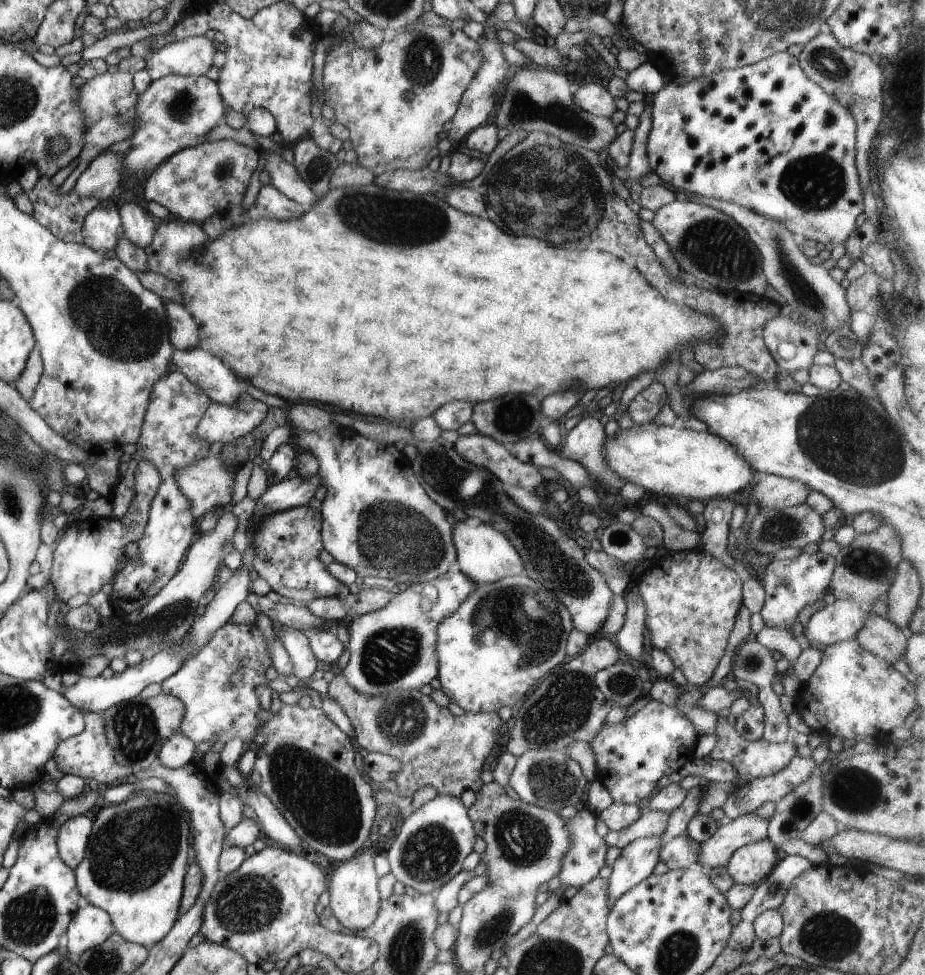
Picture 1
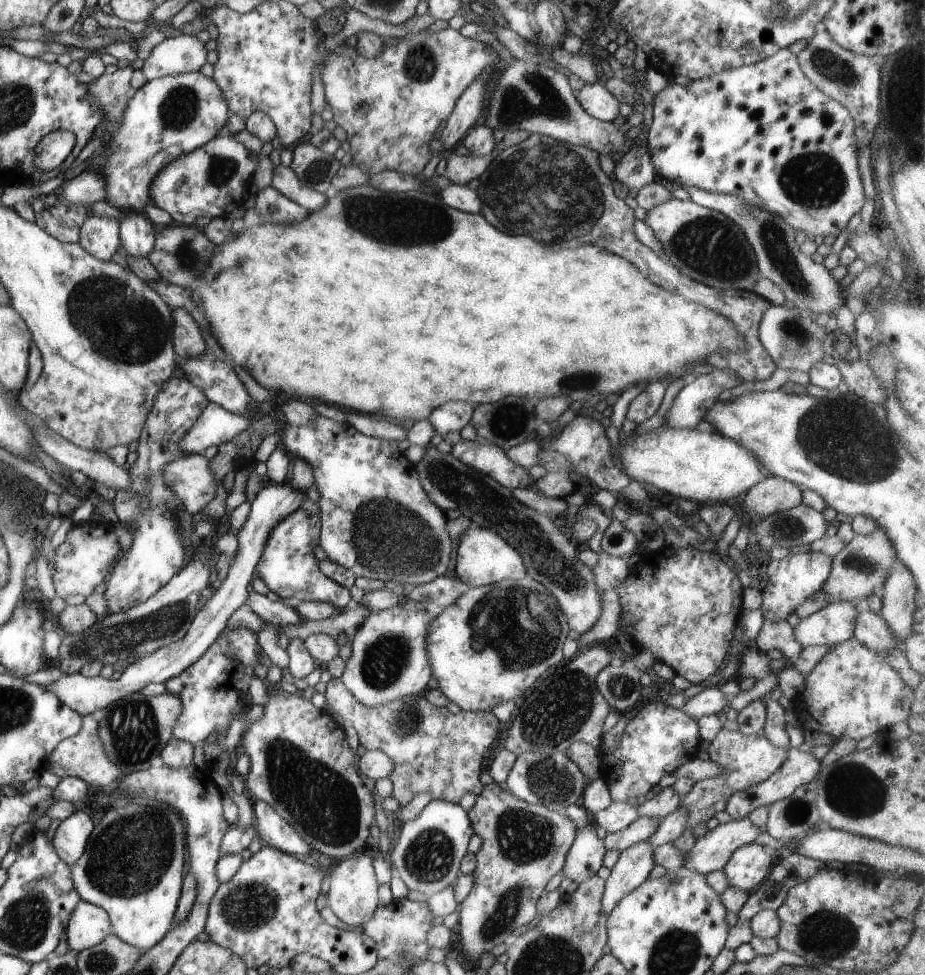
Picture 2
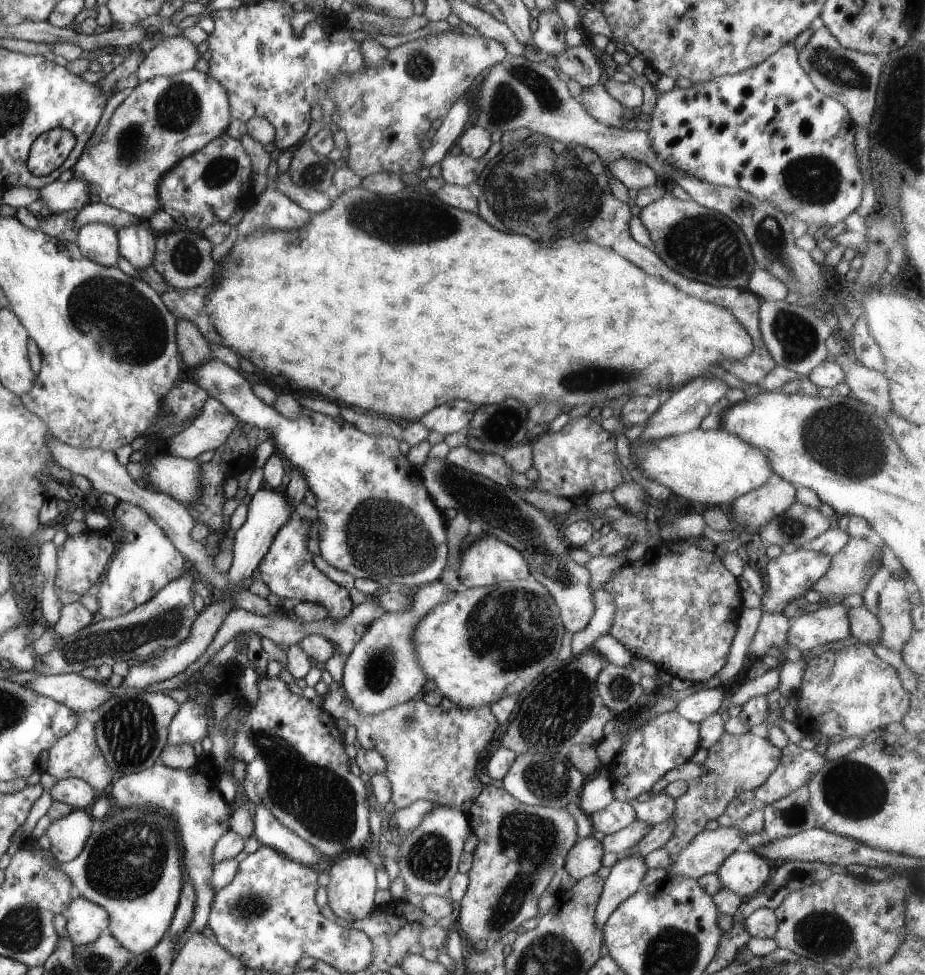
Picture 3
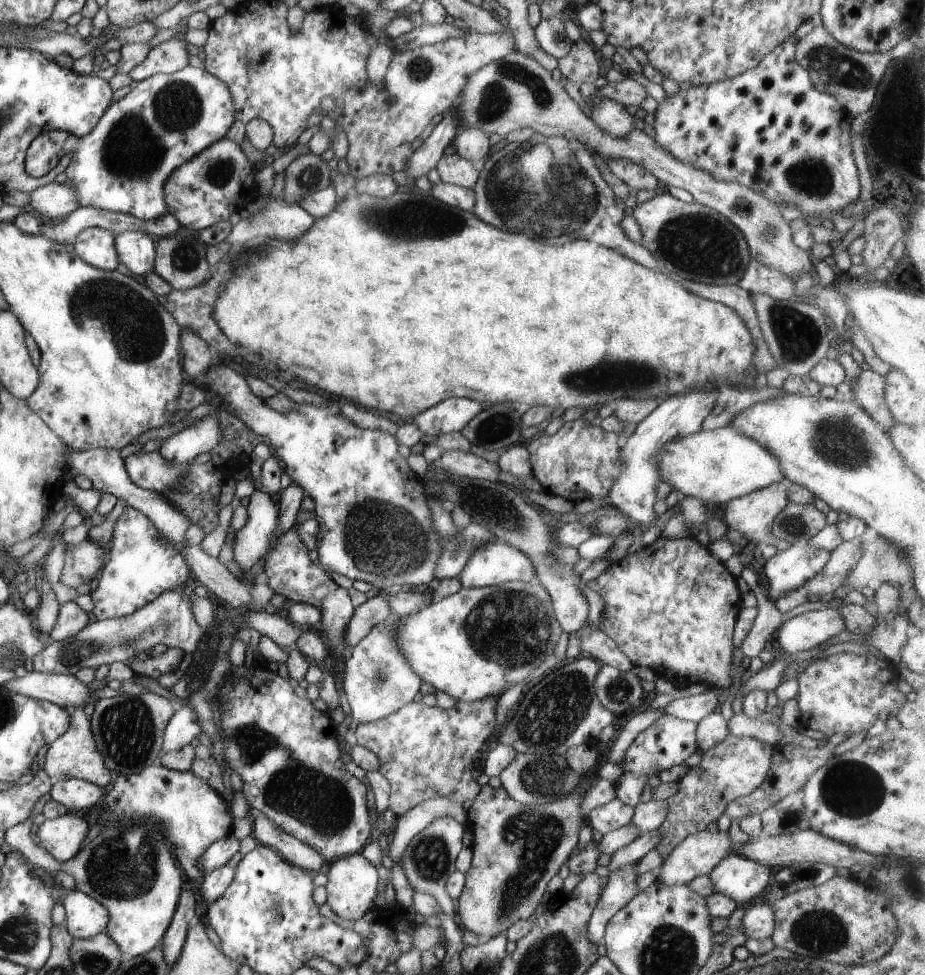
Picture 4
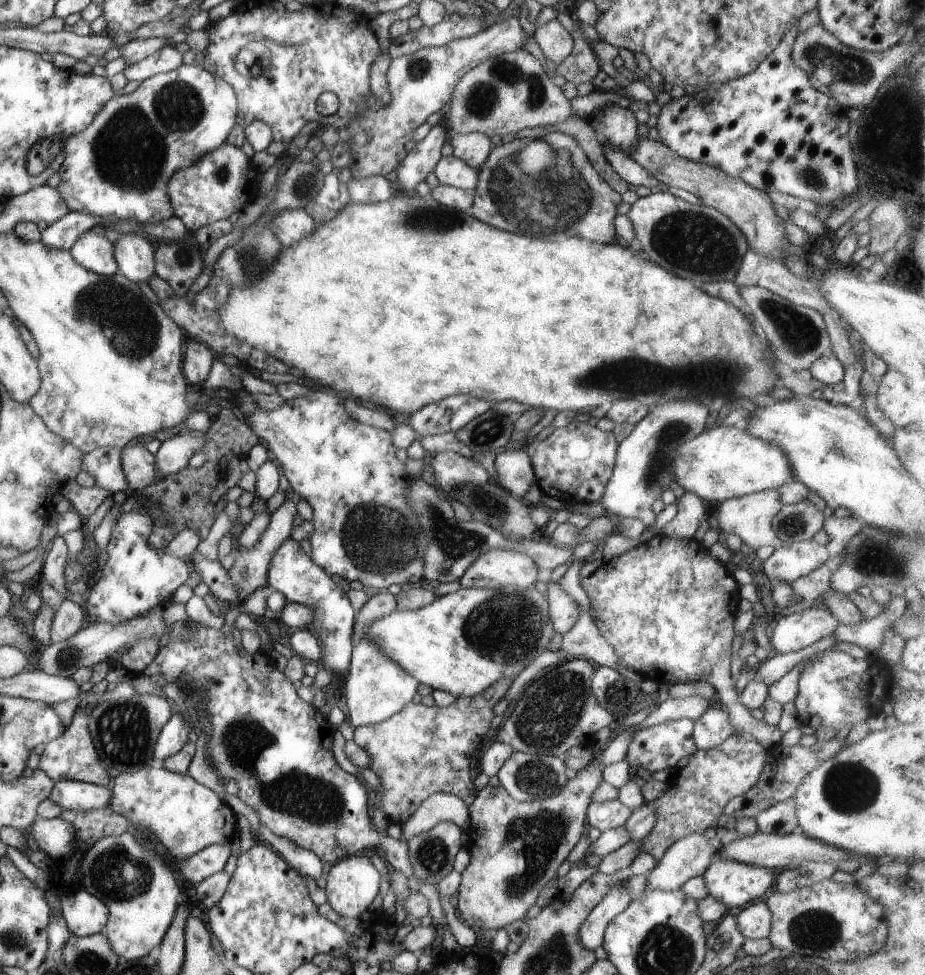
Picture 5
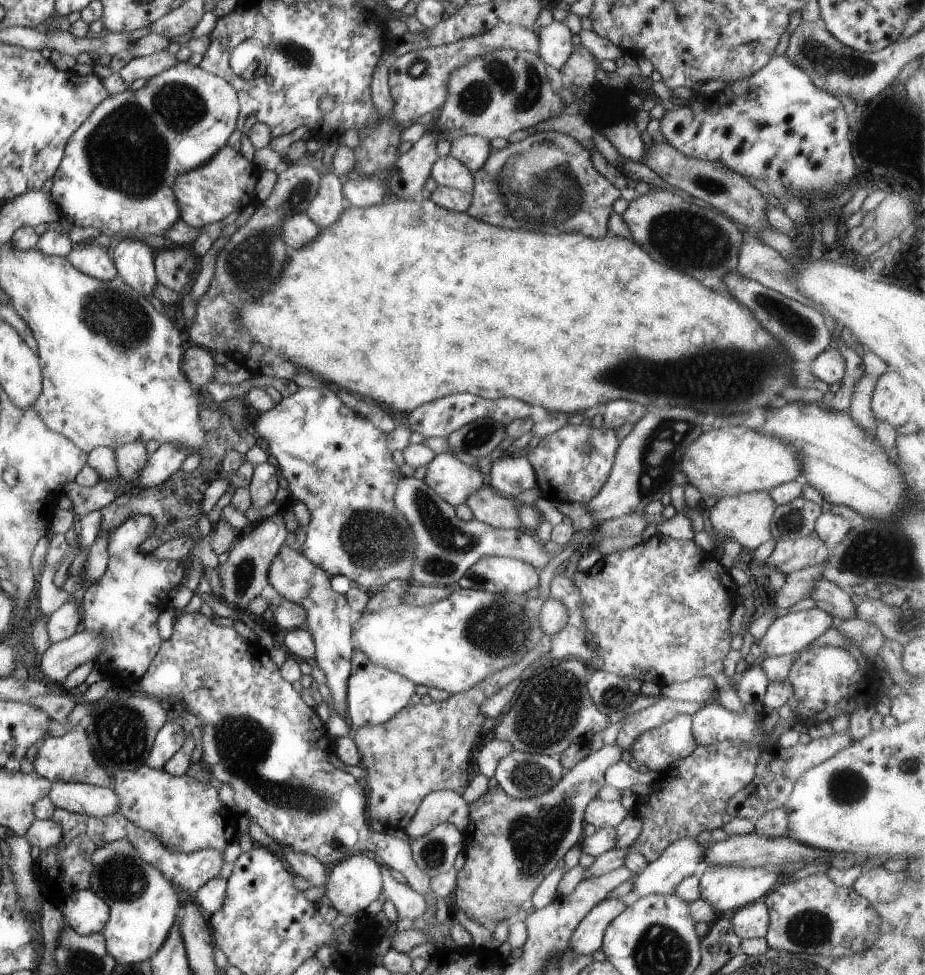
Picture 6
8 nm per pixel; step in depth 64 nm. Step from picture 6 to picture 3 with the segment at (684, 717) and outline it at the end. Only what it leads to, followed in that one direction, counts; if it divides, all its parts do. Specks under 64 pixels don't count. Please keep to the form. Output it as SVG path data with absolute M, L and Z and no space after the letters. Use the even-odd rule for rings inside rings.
M668 711L650 718L630 734L624 748L606 765L612 768L609 780L613 799L632 804L641 794L650 793L652 786L666 772L690 761L699 748L699 726L682 718L678 712Z

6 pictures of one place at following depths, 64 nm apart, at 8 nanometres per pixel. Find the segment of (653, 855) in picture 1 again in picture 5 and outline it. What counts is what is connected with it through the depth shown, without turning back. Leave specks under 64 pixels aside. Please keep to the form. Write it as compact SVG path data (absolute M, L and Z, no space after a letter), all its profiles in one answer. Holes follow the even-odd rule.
M624 883L616 884L606 896L591 912L588 918L584 920L584 924L578 930L578 940L580 946L584 946L586 950L596 951L601 947L604 941L605 931L608 924L624 912L632 903L630 892L624 888Z

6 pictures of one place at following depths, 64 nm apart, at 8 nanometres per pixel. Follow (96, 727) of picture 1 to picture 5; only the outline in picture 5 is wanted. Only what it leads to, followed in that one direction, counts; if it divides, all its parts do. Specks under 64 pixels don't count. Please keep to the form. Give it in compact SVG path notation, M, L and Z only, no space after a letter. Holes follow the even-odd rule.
M80 706L75 711L72 724L68 726L65 732L44 744L44 751L40 755L39 768L48 778L59 782L60 780L76 780L86 783L96 784L102 787L109 787L112 785L113 774L110 773L104 764L100 763L94 742L88 732L89 720L85 714L82 714Z

